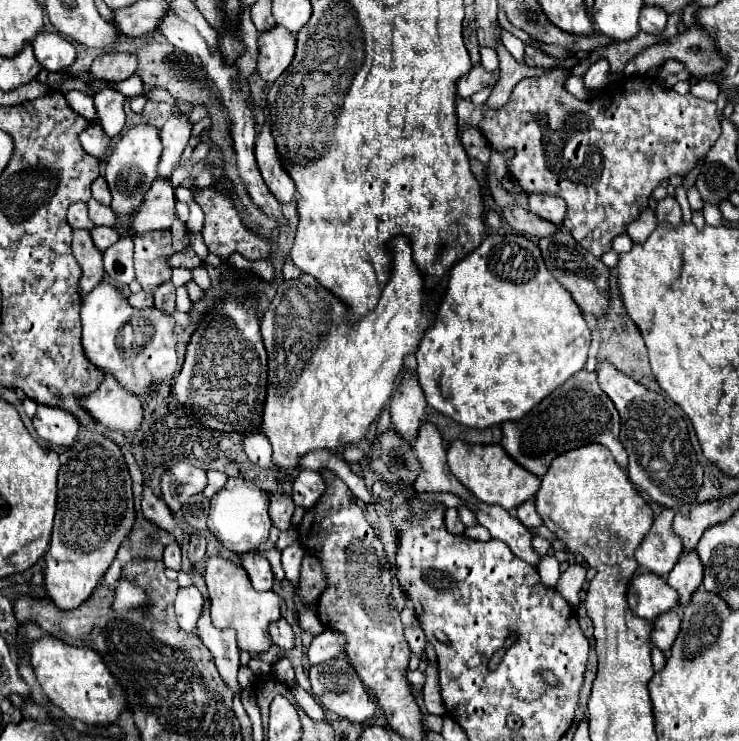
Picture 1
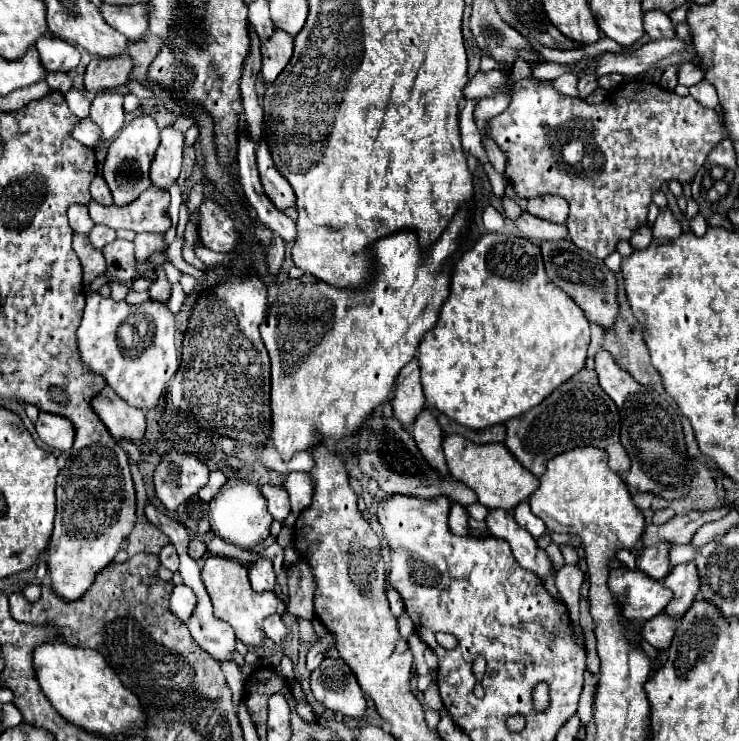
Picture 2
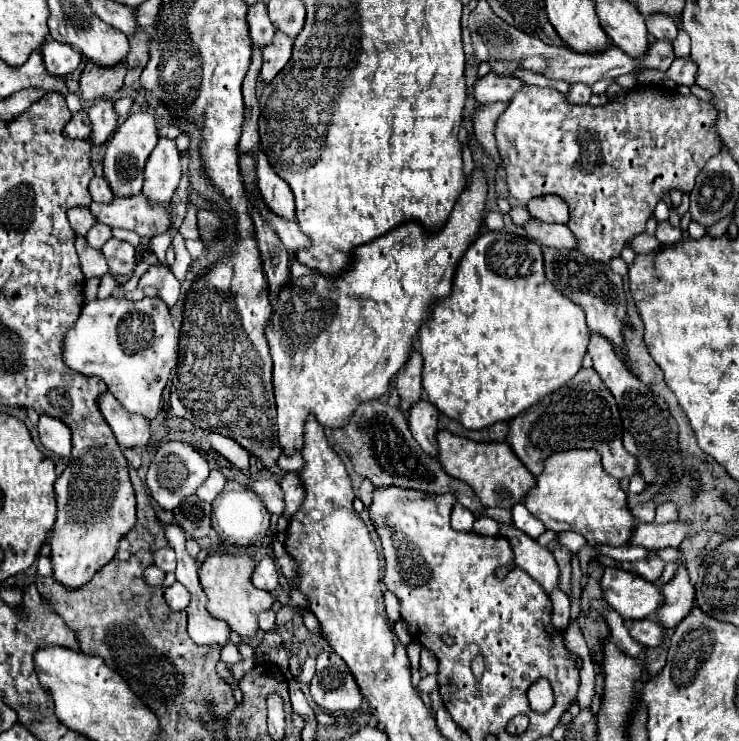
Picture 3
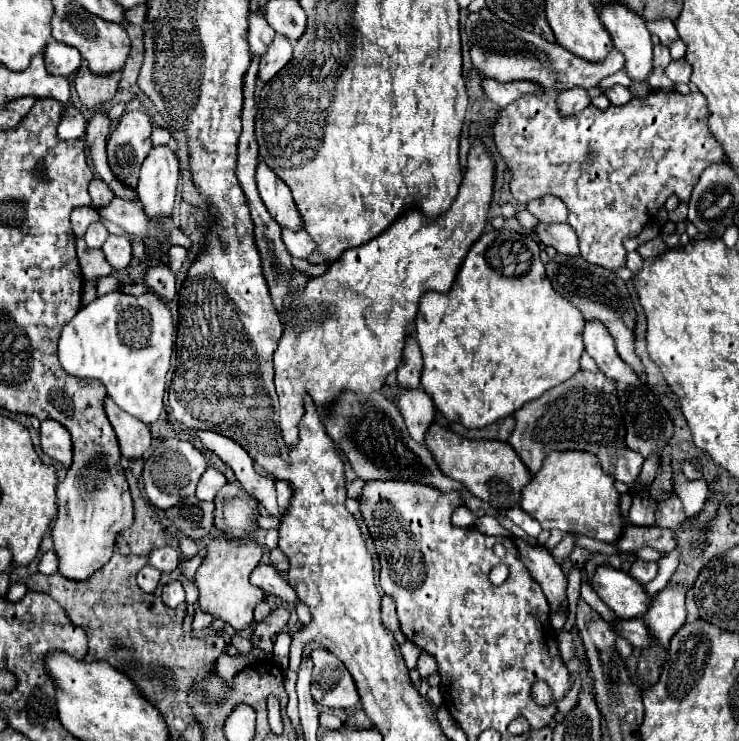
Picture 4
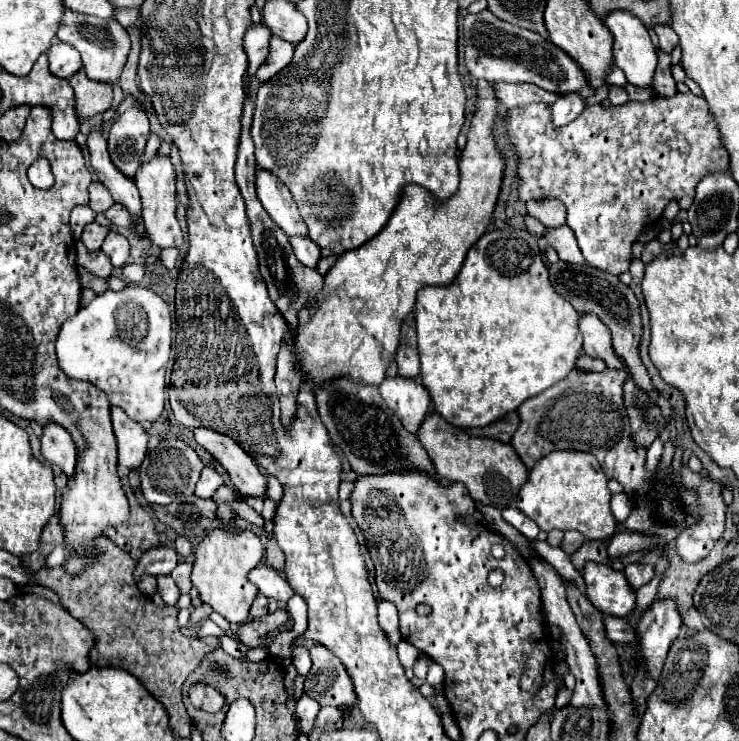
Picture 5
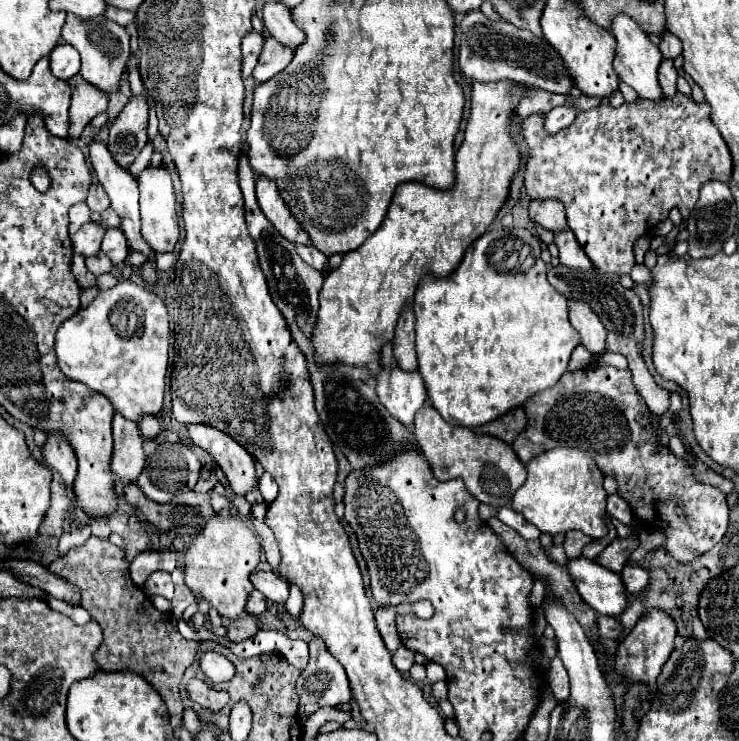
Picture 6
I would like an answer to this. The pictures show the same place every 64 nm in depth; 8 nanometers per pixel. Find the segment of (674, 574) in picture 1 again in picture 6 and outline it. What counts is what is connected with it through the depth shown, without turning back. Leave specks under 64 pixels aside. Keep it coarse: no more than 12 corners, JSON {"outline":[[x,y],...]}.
{"outline":[[650,608],[622,640],[614,670],[654,690],[678,636]]}

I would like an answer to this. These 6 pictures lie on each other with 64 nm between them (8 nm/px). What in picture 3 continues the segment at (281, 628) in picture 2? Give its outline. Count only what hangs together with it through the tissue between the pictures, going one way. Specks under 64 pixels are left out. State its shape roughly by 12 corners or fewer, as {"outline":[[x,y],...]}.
{"outline":[[276,612],[260,614],[260,628],[276,632]]}

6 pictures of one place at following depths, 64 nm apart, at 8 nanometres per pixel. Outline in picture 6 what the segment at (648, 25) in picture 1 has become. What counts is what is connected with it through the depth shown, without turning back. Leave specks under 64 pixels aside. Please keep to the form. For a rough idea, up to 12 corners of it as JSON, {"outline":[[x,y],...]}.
{"outline":[[672,32],[662,34],[660,52],[674,60],[682,54],[682,44]]}

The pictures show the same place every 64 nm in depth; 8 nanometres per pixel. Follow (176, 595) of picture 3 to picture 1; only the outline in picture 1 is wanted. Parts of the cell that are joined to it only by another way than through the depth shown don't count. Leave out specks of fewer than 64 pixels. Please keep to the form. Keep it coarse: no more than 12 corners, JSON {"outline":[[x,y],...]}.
{"outline":[[196,586],[180,588],[176,614],[182,630],[196,636],[206,600]]}

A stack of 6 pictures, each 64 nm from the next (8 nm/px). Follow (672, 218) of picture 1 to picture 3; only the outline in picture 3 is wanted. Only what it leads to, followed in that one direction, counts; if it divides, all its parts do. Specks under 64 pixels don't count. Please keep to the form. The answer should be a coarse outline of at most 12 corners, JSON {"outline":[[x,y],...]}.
{"outline":[[668,220],[658,222],[656,234],[662,244],[674,244],[682,238],[682,230]]}

